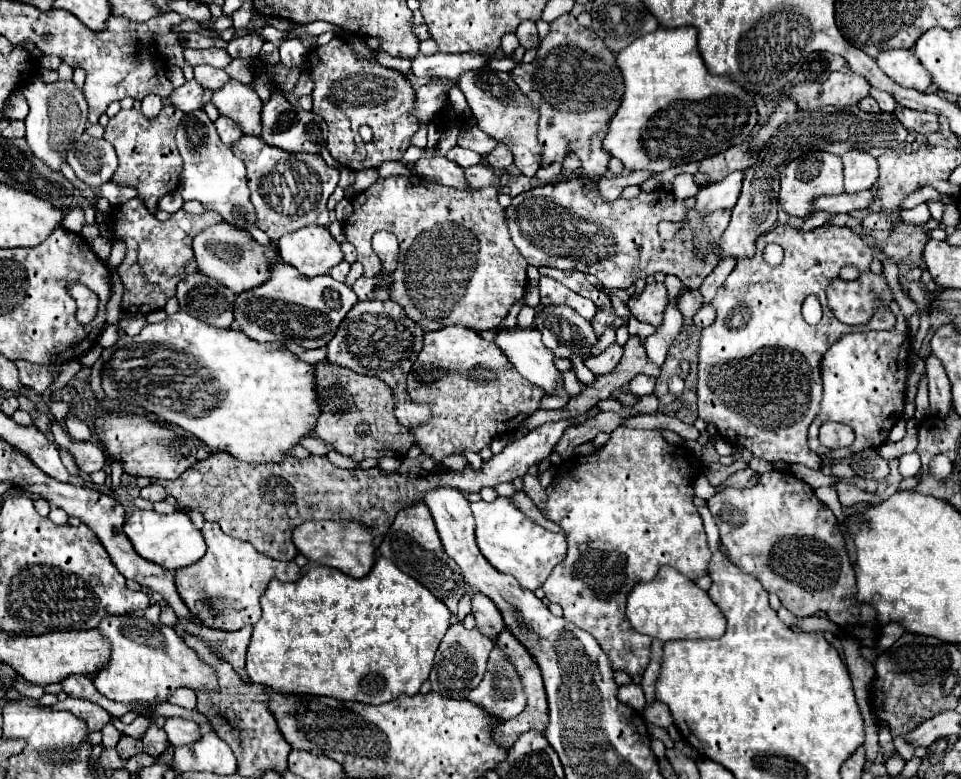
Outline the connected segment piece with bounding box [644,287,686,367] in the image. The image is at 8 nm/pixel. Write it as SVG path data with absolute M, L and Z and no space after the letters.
M682 287L678 291L678 295L668 301L660 327L652 335L648 335L646 341L644 341L644 349L648 353L648 359L654 365L658 365L658 367L664 365L668 349L674 345L674 341L680 335L680 329L682 329L682 311L678 307L678 301L684 295L684 291L686 291L686 287Z

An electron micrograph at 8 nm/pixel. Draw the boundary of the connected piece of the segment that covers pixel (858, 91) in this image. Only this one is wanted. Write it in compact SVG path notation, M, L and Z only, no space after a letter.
M834 73L824 83L804 81L788 91L788 95L798 101L800 109L808 111L816 111L826 105L846 109L850 105L856 105L868 93L870 83L866 83L866 79L862 79L858 73Z

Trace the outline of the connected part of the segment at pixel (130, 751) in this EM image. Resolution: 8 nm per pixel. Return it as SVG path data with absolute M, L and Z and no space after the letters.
M124 736L121 738L121 747L120 747L120 757L123 759L130 759L136 754L143 752L143 744L141 740L133 739L129 736Z

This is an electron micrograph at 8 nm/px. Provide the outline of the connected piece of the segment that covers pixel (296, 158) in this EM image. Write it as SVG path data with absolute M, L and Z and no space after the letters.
M242 137L234 147L234 155L240 157L248 169L250 201L258 213L258 227L272 239L296 231L306 225L328 225L326 201L338 185L338 171L328 167L320 155L310 153L286 153L278 147L262 143L258 137Z

